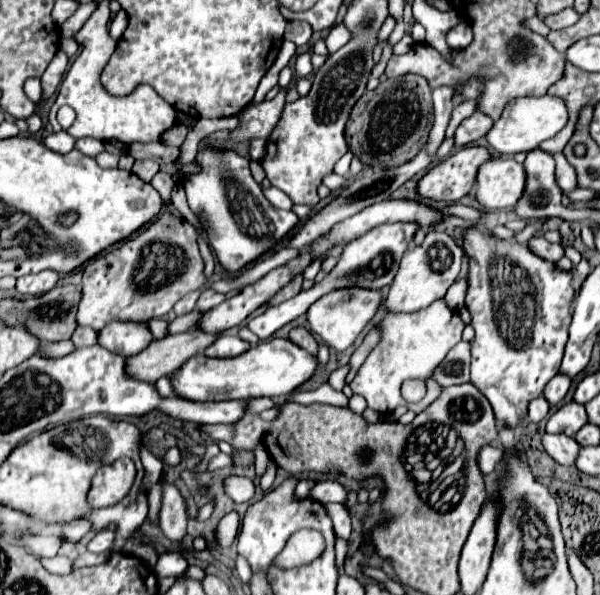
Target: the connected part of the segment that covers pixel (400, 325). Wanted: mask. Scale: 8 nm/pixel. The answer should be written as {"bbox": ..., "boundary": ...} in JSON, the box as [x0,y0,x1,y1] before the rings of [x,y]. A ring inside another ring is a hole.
{"bbox":[350,299,464,415],"boundary":[[[436,299],[426,309],[416,313],[386,313],[386,317],[376,325],[380,331],[378,345],[370,351],[356,377],[350,383],[354,395],[362,395],[370,409],[388,415],[396,407],[406,405],[400,399],[400,387],[406,379],[420,379],[426,383],[426,397],[420,403],[412,403],[410,411],[424,411],[434,399],[438,399],[442,387],[436,383],[434,369],[444,361],[446,353],[462,339],[464,323],[456,311],[452,311],[444,299]]]}

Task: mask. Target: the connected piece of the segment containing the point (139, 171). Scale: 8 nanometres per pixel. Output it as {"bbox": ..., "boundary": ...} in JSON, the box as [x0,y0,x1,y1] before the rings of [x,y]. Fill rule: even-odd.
{"bbox":[132,161,158,181],"boundary":[[[136,161],[132,167],[132,173],[136,173],[142,181],[150,181],[158,173],[158,163],[154,161]]]}

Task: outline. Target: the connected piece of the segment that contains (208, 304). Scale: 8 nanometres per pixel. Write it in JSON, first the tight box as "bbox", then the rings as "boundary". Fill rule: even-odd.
{"bbox":[196,291,226,311],"boundary":[[[204,291],[204,293],[198,297],[198,301],[196,301],[196,309],[198,309],[198,311],[214,309],[214,307],[220,305],[224,299],[226,299],[226,295],[222,295],[222,293],[216,293],[216,291]]]}

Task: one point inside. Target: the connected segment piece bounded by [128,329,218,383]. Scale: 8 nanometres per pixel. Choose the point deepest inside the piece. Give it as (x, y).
(161, 357)

